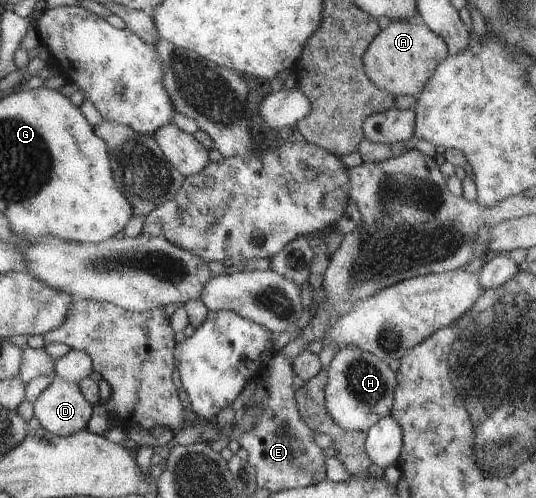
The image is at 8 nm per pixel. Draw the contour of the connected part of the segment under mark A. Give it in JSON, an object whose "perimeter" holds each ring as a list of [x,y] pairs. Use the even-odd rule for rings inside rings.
{"perimeter":[[[410,18],[408,21],[395,19],[394,21],[390,20],[388,28],[381,30],[372,40],[372,43],[363,55],[363,62],[367,76],[371,82],[374,82],[375,86],[385,89],[394,96],[410,95],[417,97],[424,91],[425,83],[434,75],[438,64],[448,56],[449,51],[446,42],[430,30],[422,20],[419,18]]]}

